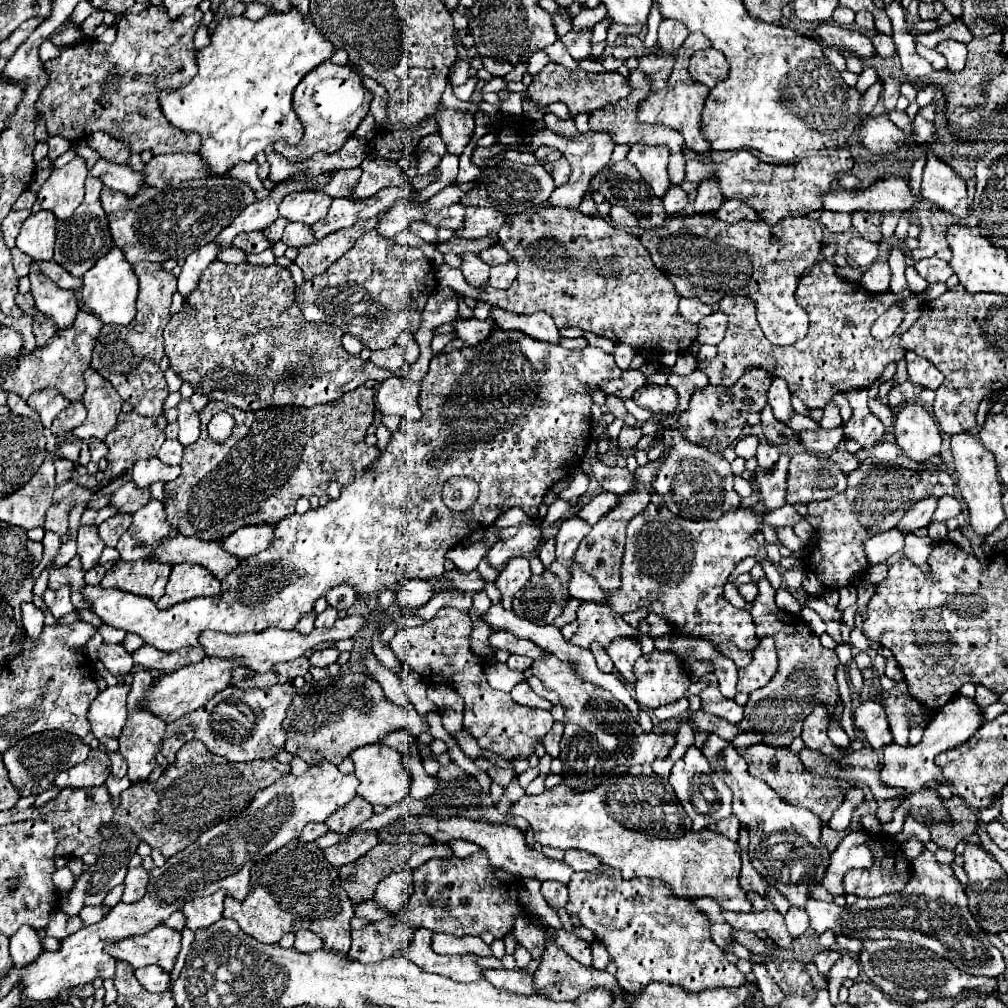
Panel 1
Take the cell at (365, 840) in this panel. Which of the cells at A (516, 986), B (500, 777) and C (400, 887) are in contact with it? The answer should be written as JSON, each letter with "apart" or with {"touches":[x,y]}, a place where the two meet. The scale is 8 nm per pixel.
{"A":"apart","B":"apart","C":"apart"}

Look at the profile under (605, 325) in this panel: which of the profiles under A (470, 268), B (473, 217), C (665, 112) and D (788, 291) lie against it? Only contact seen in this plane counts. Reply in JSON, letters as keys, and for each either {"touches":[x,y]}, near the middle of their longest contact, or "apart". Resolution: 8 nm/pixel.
{"A":{"touches":[469,282]},"B":{"touches":[502,225]},"C":"apart","D":{"touches":[655,265]}}

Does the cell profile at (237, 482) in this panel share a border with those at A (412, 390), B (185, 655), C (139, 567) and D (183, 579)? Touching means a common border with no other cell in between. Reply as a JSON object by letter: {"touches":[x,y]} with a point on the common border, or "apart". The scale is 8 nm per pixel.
{"A":{"touches":[374,398]},"B":"apart","C":"apart","D":"apart"}

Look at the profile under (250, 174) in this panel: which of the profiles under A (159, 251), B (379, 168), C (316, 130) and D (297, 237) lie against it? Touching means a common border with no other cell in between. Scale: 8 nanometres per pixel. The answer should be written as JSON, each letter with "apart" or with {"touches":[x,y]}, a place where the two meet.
{"A":{"touches":[244,182]},"B":"apart","C":"apart","D":"apart"}

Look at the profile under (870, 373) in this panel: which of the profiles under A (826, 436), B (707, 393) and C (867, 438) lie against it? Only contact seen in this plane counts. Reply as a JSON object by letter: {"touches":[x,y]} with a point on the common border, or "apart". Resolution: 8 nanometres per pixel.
{"A":"apart","B":{"touches":[741,376]},"C":{"touches":[856,389]}}

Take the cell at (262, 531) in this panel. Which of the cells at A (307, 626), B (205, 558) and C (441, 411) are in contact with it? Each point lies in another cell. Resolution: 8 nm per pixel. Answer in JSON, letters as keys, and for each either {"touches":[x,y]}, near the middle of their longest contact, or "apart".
{"A":"apart","B":{"touches":[230,552]},"C":{"touches":[265,548]}}

